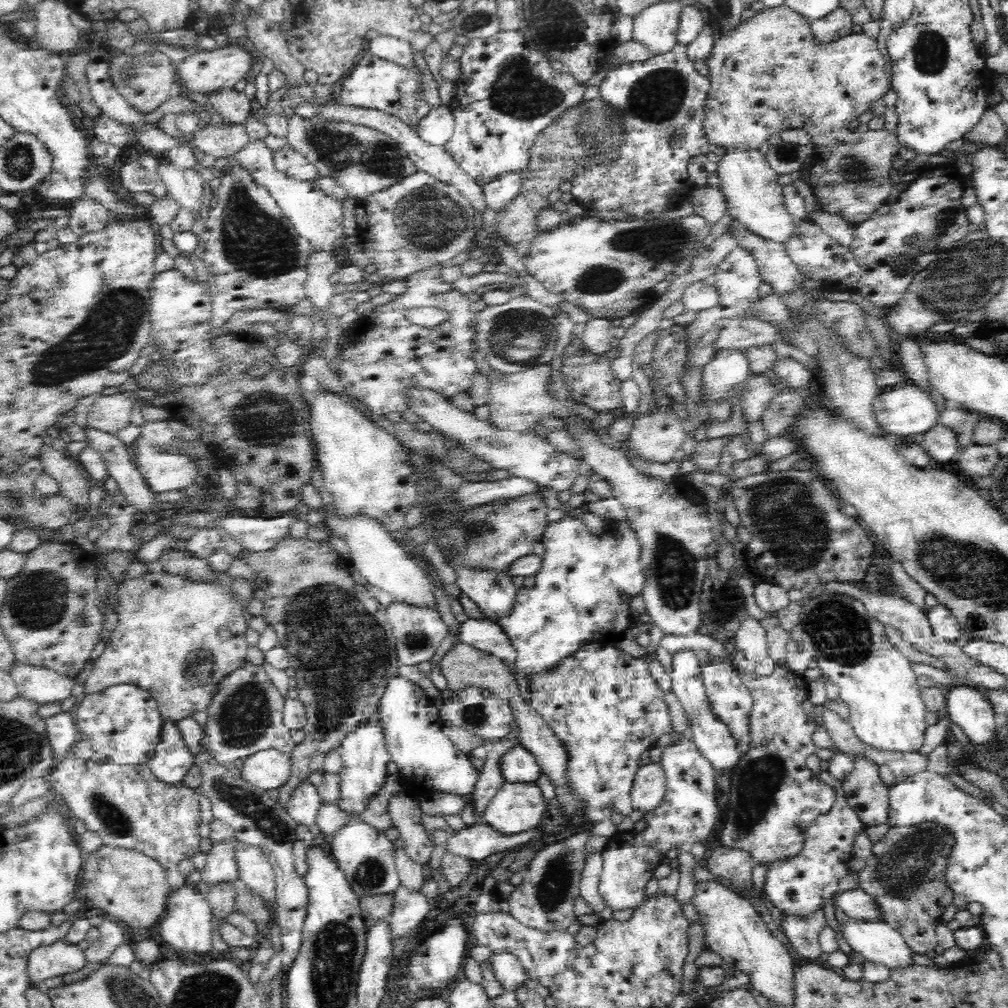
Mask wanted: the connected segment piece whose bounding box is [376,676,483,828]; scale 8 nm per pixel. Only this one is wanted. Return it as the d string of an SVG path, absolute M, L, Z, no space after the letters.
M391 677L379 702L380 715L377 724L384 733L385 746L391 762L396 763L404 788L409 791L416 776L424 779L425 789L420 795L432 792L446 792L465 798L467 804L459 815L466 828L482 823L480 812L476 806L476 782L479 782L480 772L474 768L468 754L452 744L452 741L442 732L446 721L440 718L440 713L434 707L434 700L424 693L418 684L402 677Z

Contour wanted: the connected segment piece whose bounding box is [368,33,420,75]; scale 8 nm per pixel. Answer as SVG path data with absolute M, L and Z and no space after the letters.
M381 33L369 41L368 51L376 58L406 67L406 69L416 70L416 73L420 74L417 66L414 64L412 46L408 41Z

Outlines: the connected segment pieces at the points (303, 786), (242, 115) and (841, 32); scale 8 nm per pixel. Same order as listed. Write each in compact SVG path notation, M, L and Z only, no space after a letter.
M306 780L298 784L292 792L286 812L297 825L310 827L316 821L320 805L322 799L318 795L318 788Z
M235 88L212 93L207 98L216 112L220 112L222 122L232 125L246 124L248 114L254 110L255 100L250 100L242 91Z
M838 6L827 17L810 23L812 40L816 41L816 45L830 45L852 34L852 25L852 19Z

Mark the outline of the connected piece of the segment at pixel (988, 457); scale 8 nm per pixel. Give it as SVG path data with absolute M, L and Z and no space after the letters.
M976 443L970 444L955 458L961 471L971 478L991 475L1000 459L995 446L980 446Z

